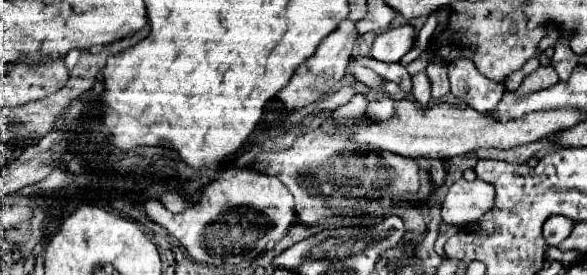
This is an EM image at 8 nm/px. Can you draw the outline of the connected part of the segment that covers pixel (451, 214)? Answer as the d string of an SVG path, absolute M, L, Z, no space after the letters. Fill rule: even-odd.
M458 179L442 203L442 221L456 227L478 221L492 209L494 197L496 191L490 183L480 179Z

